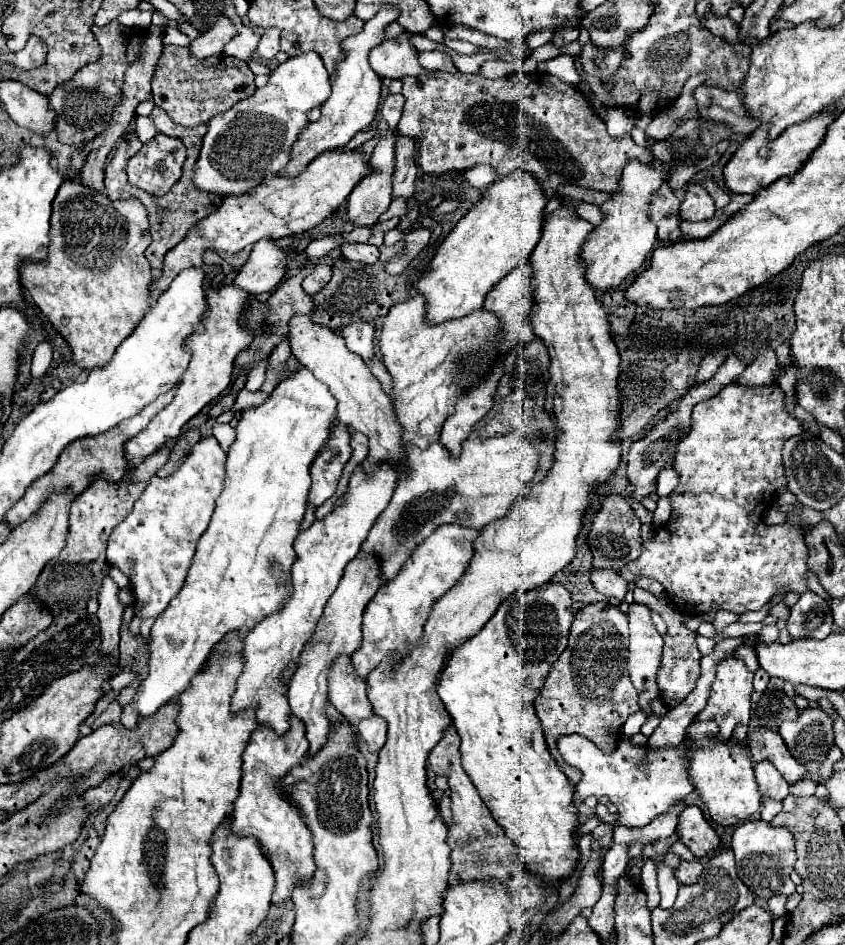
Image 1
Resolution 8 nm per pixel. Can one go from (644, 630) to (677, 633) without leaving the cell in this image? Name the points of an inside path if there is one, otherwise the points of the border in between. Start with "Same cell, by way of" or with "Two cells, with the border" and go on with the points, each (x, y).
Two cells, with the border (659, 697), (657, 672), (660, 668), (661, 656), (663, 653), (663, 636)

